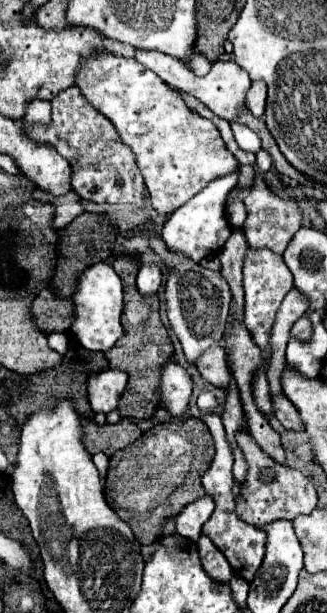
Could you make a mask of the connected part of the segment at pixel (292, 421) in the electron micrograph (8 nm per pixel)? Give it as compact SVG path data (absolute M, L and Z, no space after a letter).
M279 394L279 396L273 398L273 410L275 410L277 420L279 420L287 430L305 430L299 414L297 414L297 410L295 410L295 406L293 406L283 394Z

